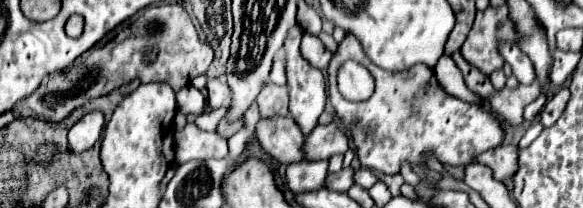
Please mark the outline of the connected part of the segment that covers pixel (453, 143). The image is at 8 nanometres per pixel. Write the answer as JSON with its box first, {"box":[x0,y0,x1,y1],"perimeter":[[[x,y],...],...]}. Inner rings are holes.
{"box":[328,33,504,175],"perimeter":[[[350,33],[340,43],[338,55],[330,61],[328,95],[342,123],[352,129],[352,137],[358,147],[358,159],[362,161],[362,165],[386,175],[398,173],[402,161],[422,165],[422,153],[428,149],[436,153],[440,163],[470,165],[476,159],[476,155],[500,147],[500,143],[504,141],[502,123],[492,113],[480,109],[478,105],[464,103],[444,93],[432,69],[428,69],[426,65],[414,65],[412,69],[398,73],[384,71],[364,55],[358,39]],[[348,59],[364,65],[376,81],[376,91],[368,101],[362,103],[346,101],[336,89],[336,73],[340,65]],[[352,121],[358,123],[352,125]]]}

